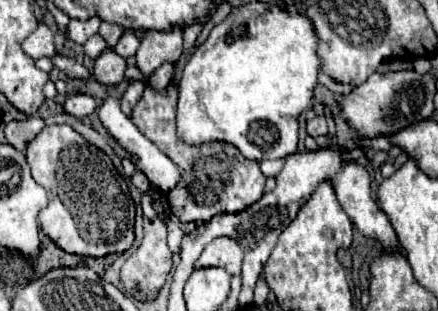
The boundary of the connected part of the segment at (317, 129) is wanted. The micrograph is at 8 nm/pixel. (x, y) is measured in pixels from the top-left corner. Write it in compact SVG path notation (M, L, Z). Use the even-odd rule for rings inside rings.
M316 116L316 118L312 118L312 120L308 122L306 130L308 130L308 134L310 134L312 138L316 138L316 136L326 136L326 134L328 134L326 118L324 118L324 116Z

